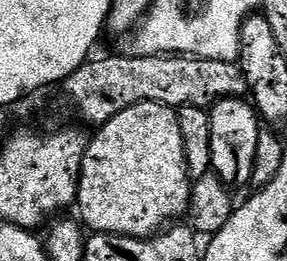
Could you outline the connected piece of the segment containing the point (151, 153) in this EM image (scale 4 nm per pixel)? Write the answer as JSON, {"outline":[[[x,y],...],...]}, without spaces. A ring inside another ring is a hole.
{"outline":[[[143,102],[134,104],[134,108],[126,108],[126,112],[118,112],[118,116],[89,137],[80,165],[74,206],[80,209],[79,221],[89,231],[117,234],[123,238],[150,238],[161,233],[173,220],[183,219],[187,215],[191,195],[192,182],[188,177],[176,110],[162,104]]]}

